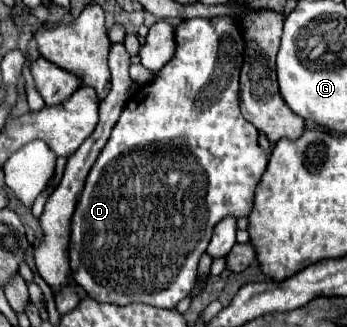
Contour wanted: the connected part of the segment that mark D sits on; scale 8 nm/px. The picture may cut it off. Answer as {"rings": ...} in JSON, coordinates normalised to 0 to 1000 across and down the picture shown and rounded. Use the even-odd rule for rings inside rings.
{"rings":[[[625,49],[608,61],[602,55],[527,61],[504,92],[504,128],[510,128],[510,159],[487,183],[487,196],[452,220],[447,251],[401,269],[366,312],[360,336],[349,343],[349,361],[337,367],[337,379],[320,404],[320,422],[308,428],[297,465],[274,489],[274,502],[245,550],[239,593],[228,606],[228,624],[222,624],[210,673],[205,673],[199,795],[205,795],[210,856],[280,924],[326,924],[337,936],[406,924],[406,930],[429,930],[447,942],[499,942],[516,917],[545,905],[545,893],[556,887],[556,875],[568,862],[573,783],[602,752],[614,691],[660,654],[695,667],[723,648],[729,612],[735,612],[735,581],[769,514],[769,465],[741,434],[746,398],[729,379],[718,379],[689,336],[689,214],[695,214],[700,183],[683,183],[683,171],[695,177],[695,165],[700,165],[700,122],[695,122],[695,98],[689,98],[677,61],[643,55],[643,49]]]}

